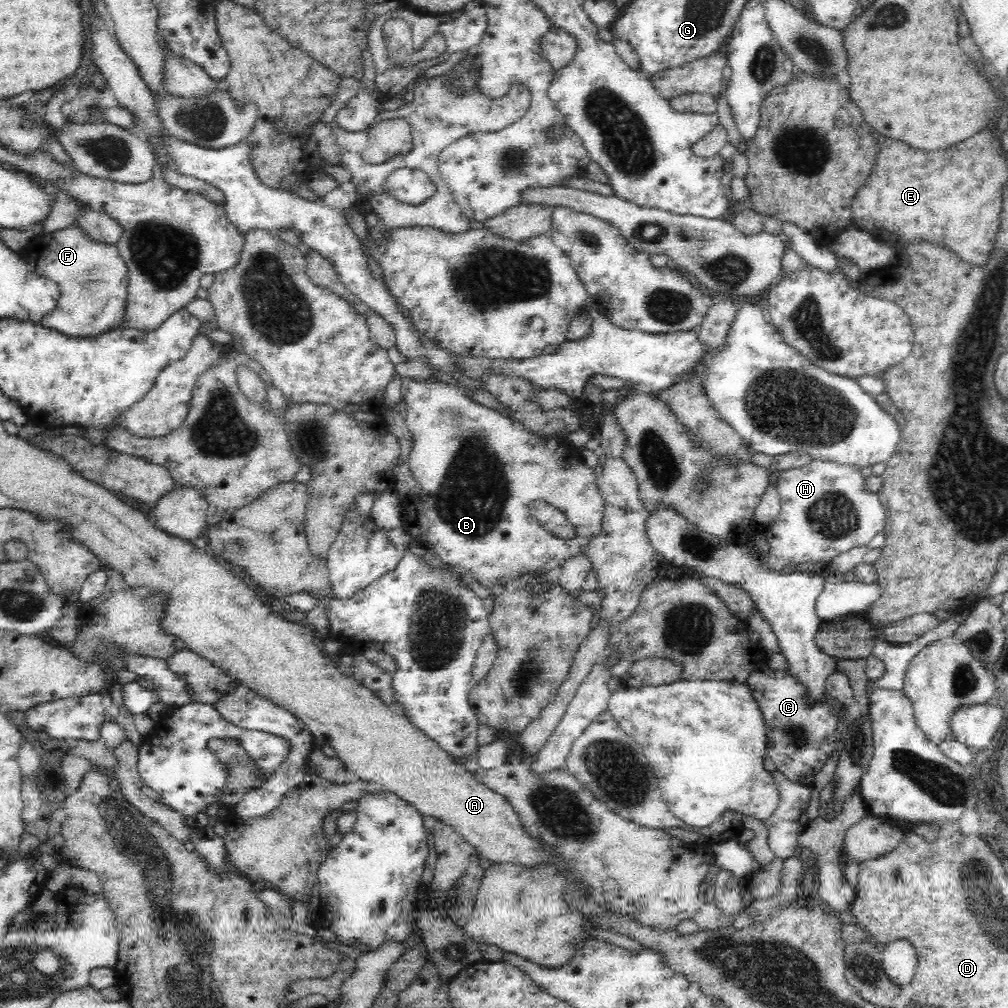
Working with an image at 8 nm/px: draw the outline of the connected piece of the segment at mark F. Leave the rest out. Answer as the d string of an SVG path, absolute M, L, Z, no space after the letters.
M76 227L43 233L18 252L29 268L57 282L59 297L54 309L39 324L74 338L90 338L122 324L125 317L128 270L117 245L94 243Z

